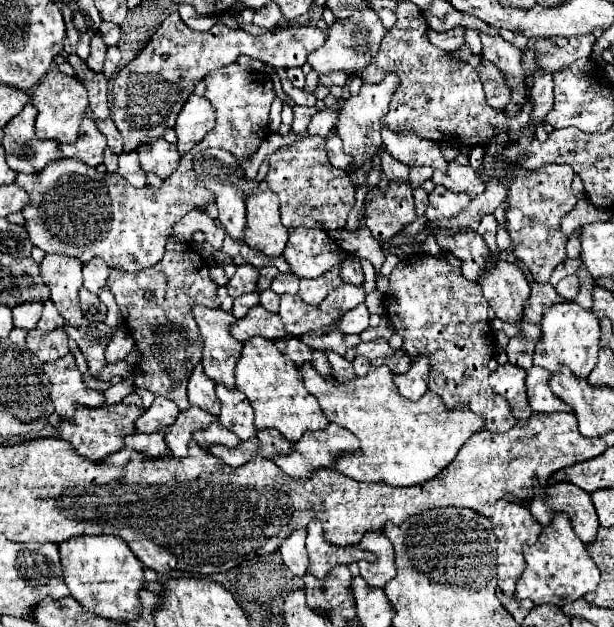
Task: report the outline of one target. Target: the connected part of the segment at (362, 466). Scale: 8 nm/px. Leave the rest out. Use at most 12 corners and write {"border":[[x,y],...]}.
{"border":[[373,367],[351,383],[299,373],[331,423],[361,441],[339,473],[421,485],[485,417],[429,389],[401,397]]}

